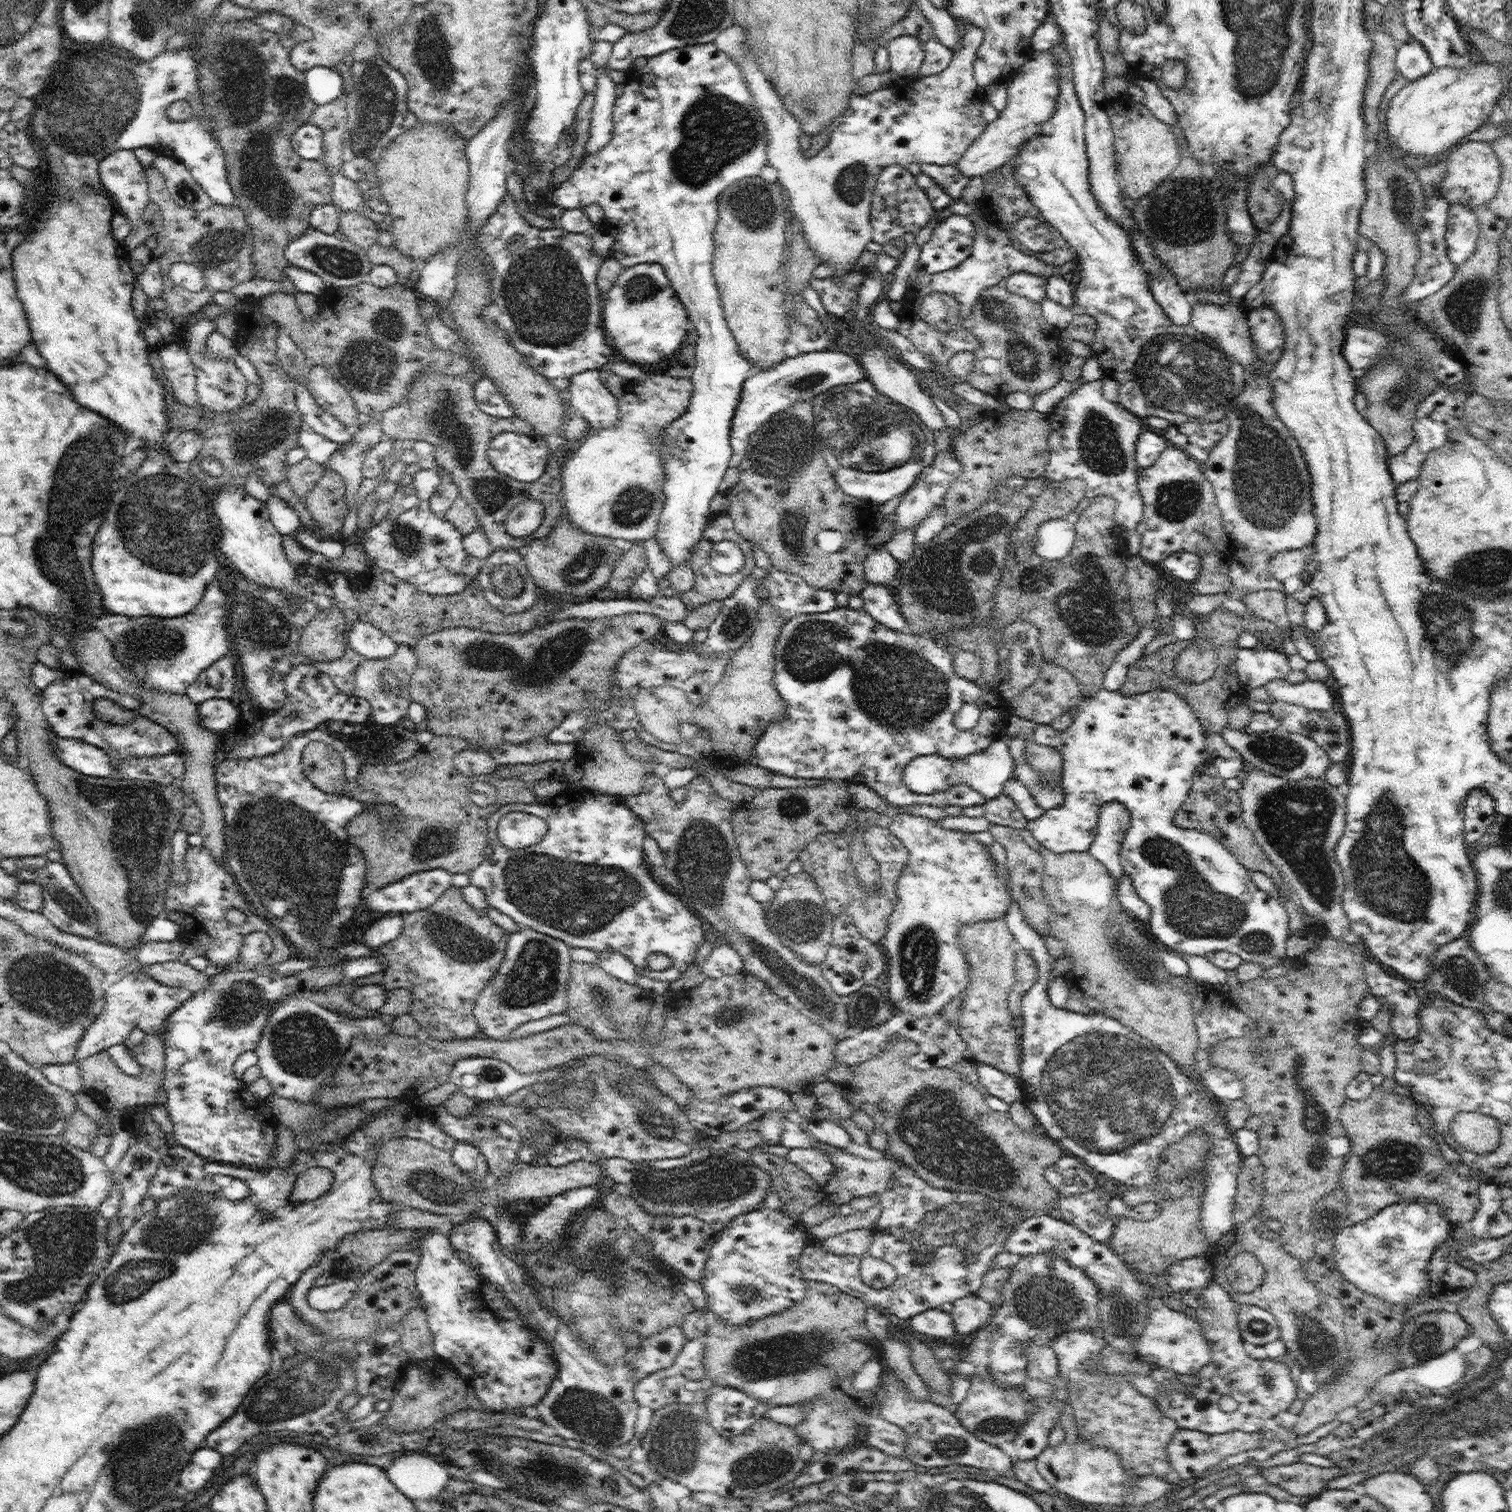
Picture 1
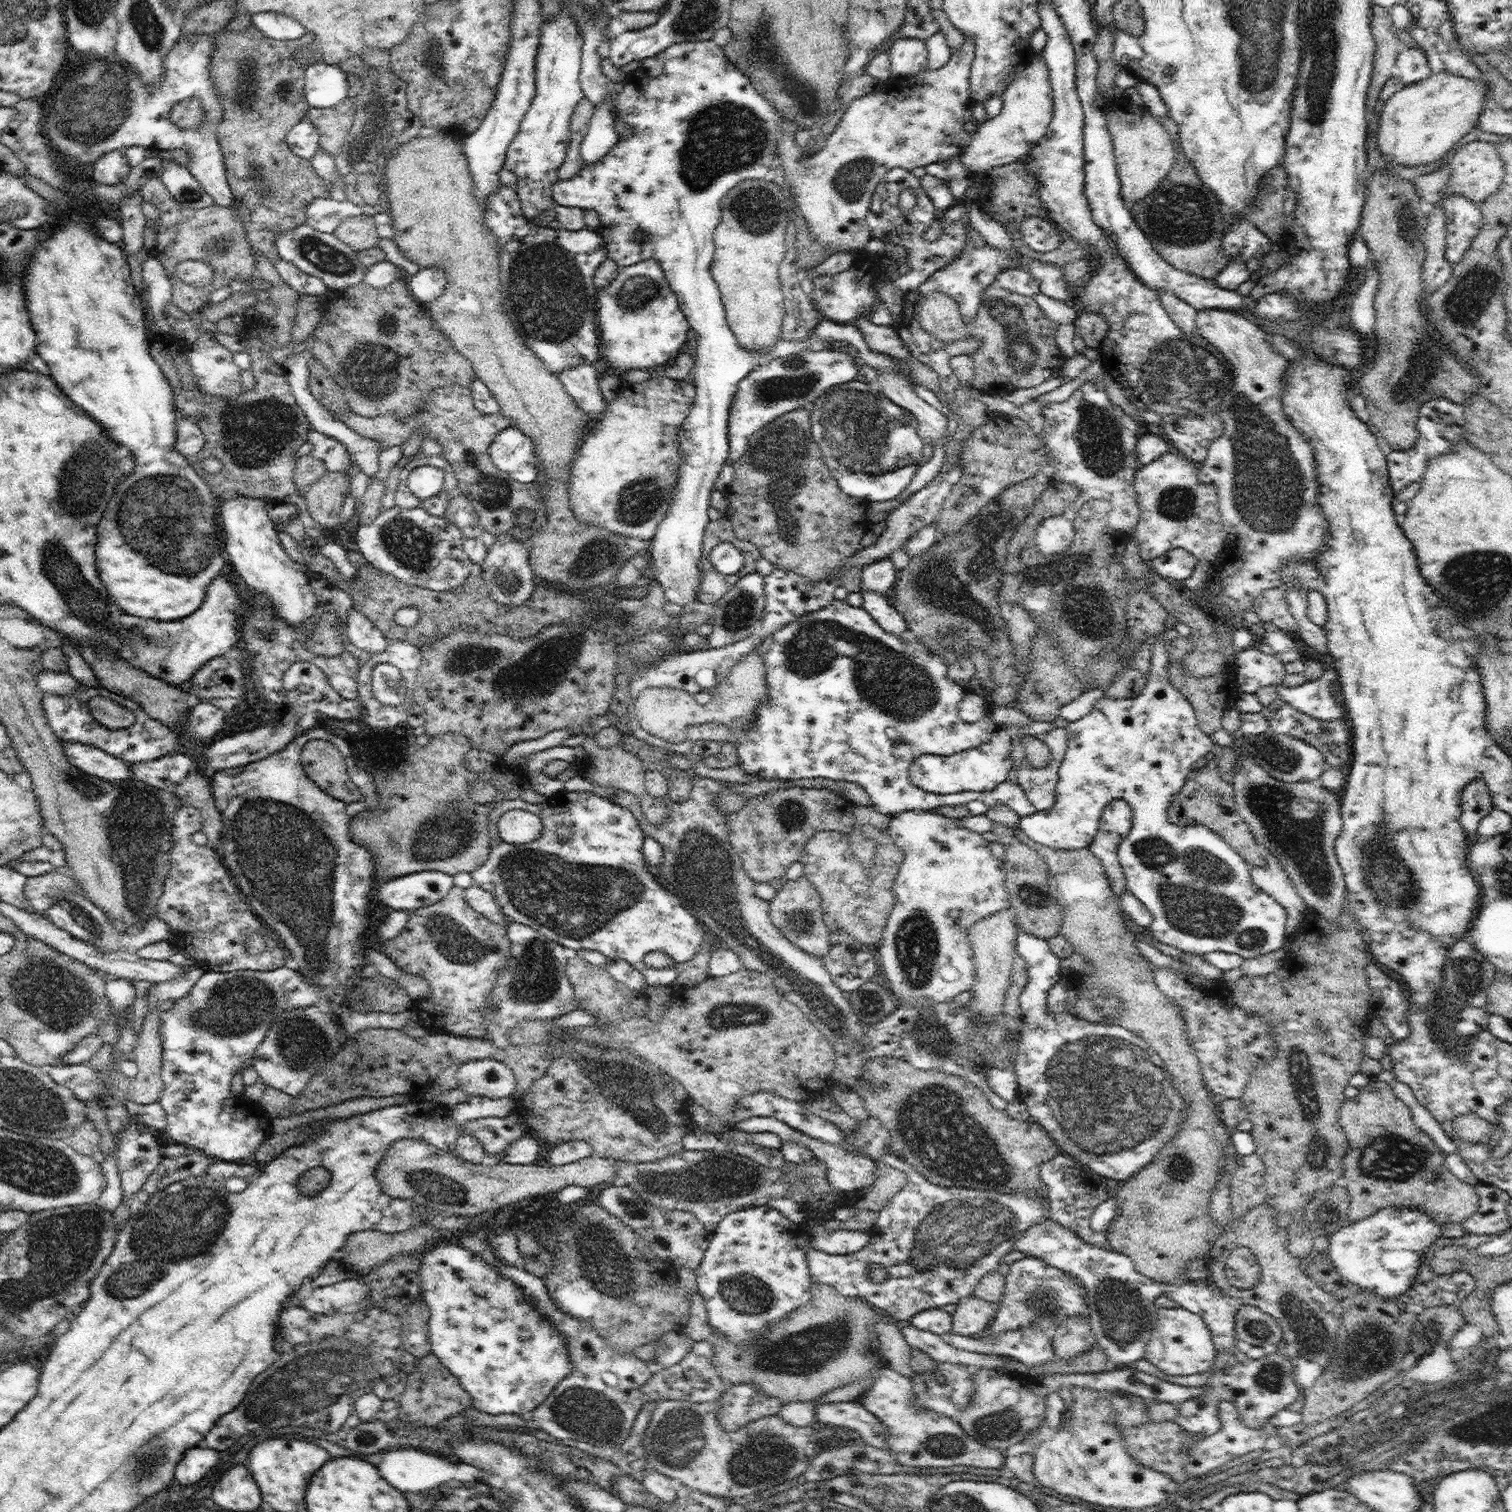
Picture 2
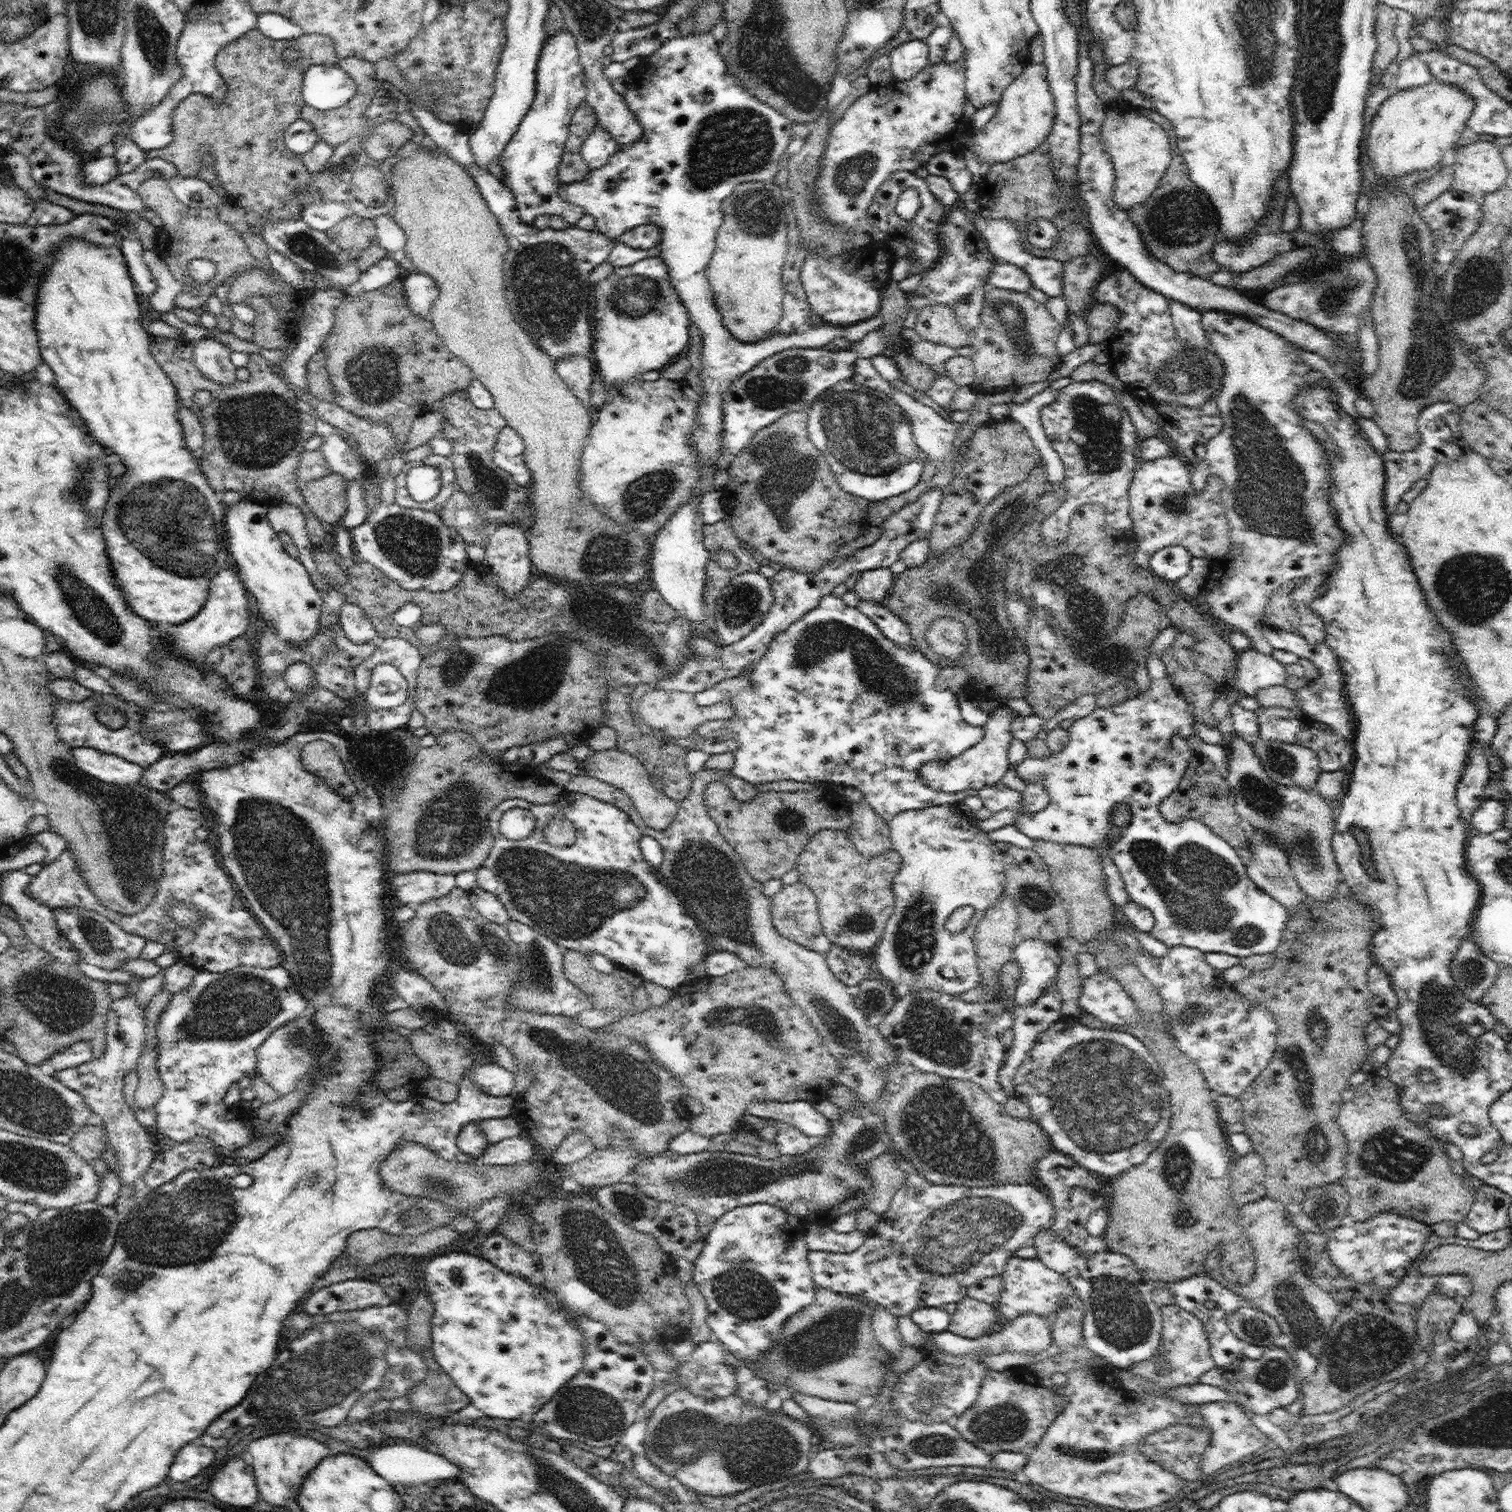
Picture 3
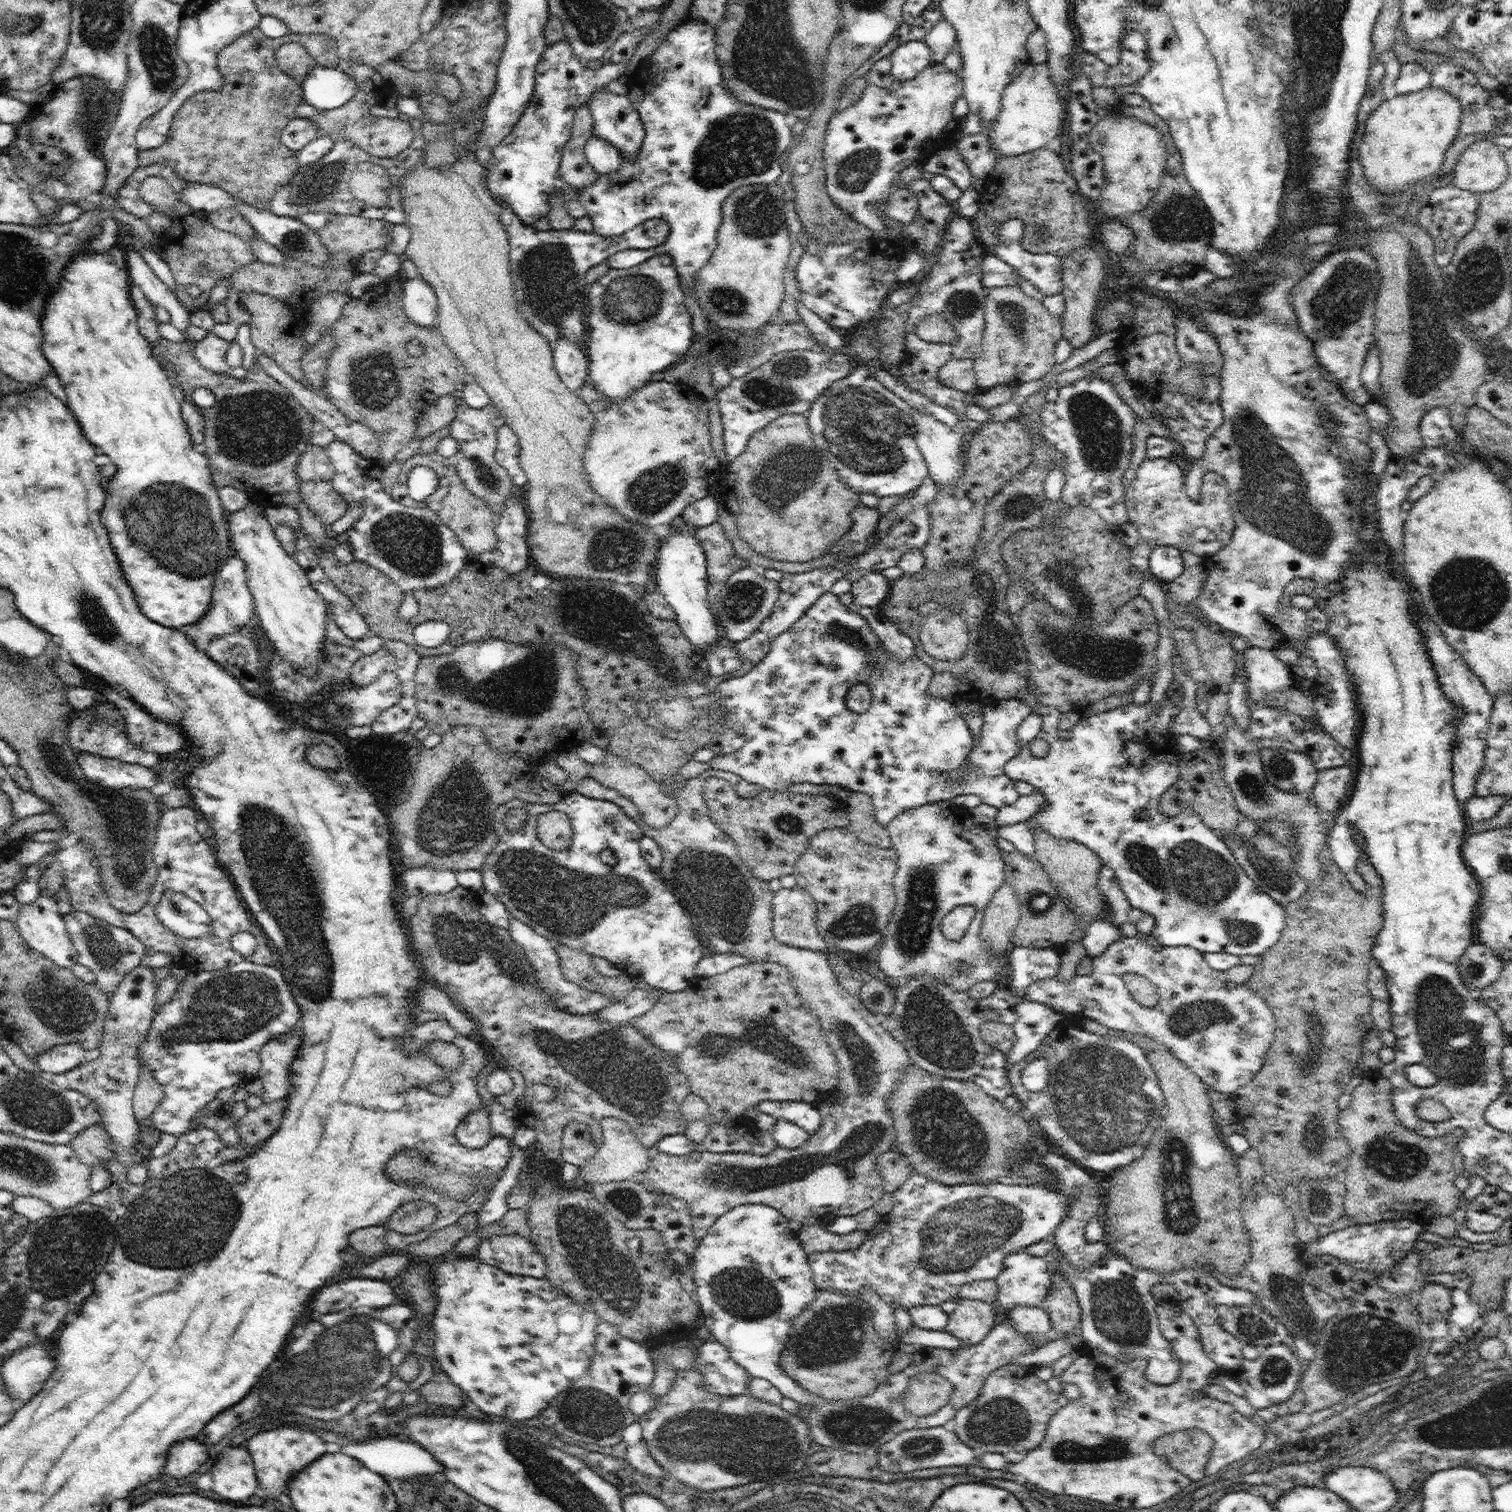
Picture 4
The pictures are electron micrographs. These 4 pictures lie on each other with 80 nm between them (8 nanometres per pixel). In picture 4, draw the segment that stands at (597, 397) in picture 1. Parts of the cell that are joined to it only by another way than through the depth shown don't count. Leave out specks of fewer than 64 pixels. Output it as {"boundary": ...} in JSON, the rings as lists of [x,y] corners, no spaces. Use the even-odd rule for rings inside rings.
{"boundary":[[[566,338],[557,339],[552,346],[553,365],[561,381],[570,389],[579,392],[588,381],[589,360],[583,346]]]}

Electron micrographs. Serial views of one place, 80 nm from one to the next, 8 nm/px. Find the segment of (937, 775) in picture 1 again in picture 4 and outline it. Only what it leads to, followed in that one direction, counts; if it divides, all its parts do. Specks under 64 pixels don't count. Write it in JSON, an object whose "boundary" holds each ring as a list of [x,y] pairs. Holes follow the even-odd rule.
{"boundary":[[[1019,698],[998,699],[998,704],[992,708],[986,707],[981,710],[984,717],[984,724],[981,728],[980,741],[978,748],[970,752],[970,759],[967,770],[983,774],[983,776],[1000,777],[1003,775],[1004,767],[1009,760],[1012,760],[1020,752],[1019,738],[1017,728],[1020,723],[1030,713],[1033,708],[1030,708],[1023,700]]]}

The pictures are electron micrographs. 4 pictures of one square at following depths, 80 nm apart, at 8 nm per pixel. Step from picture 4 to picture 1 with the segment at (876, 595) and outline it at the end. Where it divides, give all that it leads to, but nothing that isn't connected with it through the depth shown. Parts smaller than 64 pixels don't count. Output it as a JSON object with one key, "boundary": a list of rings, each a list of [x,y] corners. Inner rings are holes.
{"boundary":[[[882,545],[872,547],[874,552],[870,552],[863,561],[864,576],[868,584],[876,586],[889,586],[896,578],[900,565],[894,556]]]}

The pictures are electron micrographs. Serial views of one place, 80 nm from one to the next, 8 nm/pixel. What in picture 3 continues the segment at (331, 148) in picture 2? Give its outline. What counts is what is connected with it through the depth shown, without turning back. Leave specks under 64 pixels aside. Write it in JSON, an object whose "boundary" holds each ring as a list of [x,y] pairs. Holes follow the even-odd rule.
{"boundary":[[[349,57],[346,60],[346,72],[348,74],[364,74],[364,78],[360,78],[360,82],[356,82],[357,90],[356,94],[350,102],[338,109],[330,110],[316,110],[312,106],[305,105],[302,108],[301,118],[311,122],[313,127],[317,131],[317,135],[320,139],[323,139],[324,142],[327,142],[334,149],[338,148],[343,142],[346,142],[349,138],[356,137],[362,130],[364,134],[368,135],[367,118],[365,118],[365,112],[367,111],[376,90],[382,88],[384,83],[382,79],[379,79],[376,75],[375,66],[368,62],[368,60],[360,60],[360,58]]]}

